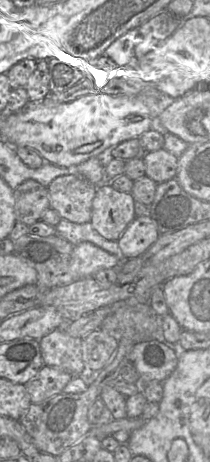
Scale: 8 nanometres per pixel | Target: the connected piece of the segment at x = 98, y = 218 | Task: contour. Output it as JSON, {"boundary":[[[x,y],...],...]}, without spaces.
{"boundary":[[[111,181],[97,185],[90,223],[104,238],[118,241],[135,219],[135,199],[131,192],[115,189]]]}

